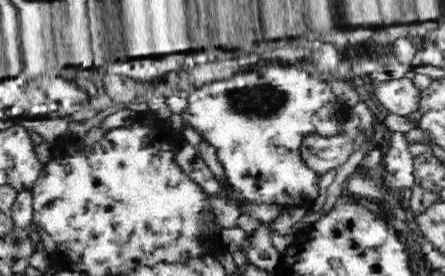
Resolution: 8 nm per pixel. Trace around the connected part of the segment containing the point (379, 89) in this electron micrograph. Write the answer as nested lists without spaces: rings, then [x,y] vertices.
[[[370,73],[367,76],[372,80],[370,83],[372,83],[376,99],[391,114],[406,116],[416,107],[419,92],[414,88],[410,79],[378,80]]]

